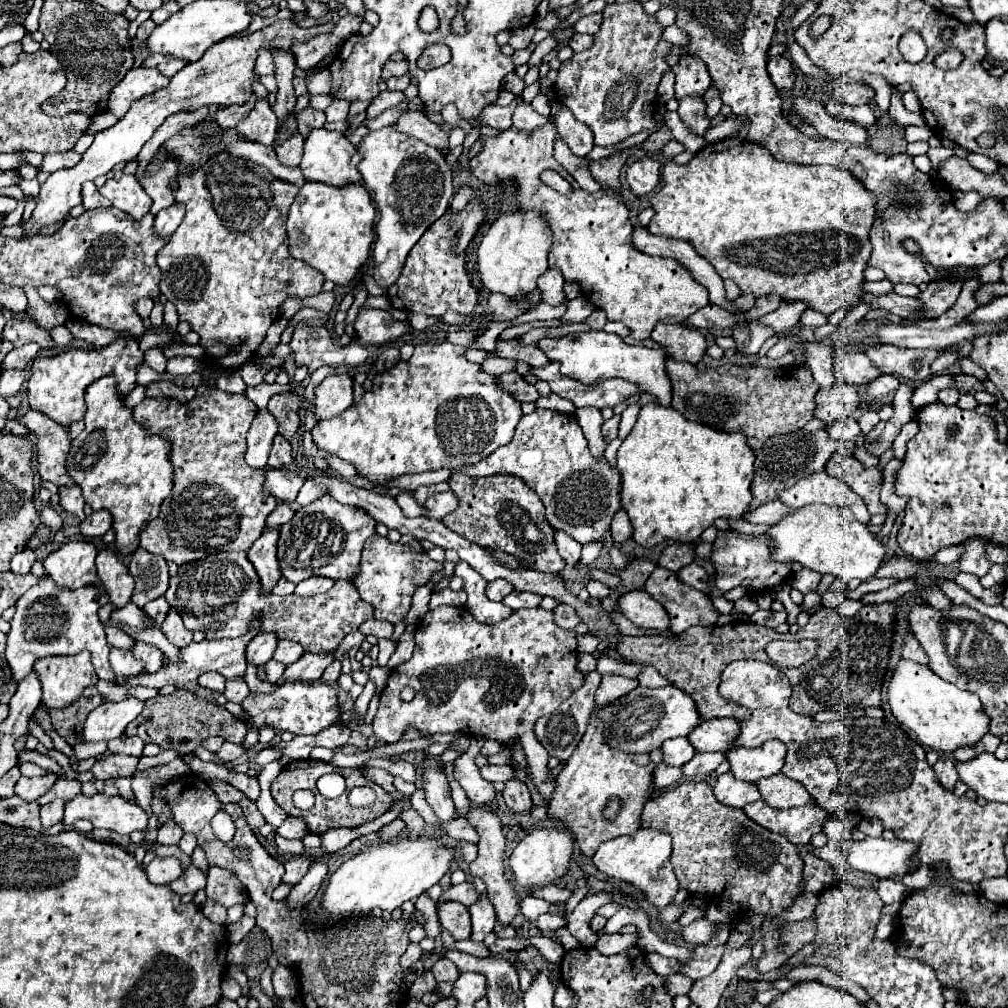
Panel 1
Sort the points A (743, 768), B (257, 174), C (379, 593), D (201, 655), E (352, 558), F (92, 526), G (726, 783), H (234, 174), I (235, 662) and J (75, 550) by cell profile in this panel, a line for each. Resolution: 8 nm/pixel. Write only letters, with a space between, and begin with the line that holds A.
A
B H
C
D I
E
F
G
J

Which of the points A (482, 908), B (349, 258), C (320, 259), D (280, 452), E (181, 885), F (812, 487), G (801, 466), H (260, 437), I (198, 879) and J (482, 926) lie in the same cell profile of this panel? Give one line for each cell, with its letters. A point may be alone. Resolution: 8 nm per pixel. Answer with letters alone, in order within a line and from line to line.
A J
B C
D
E I
F
G
H

